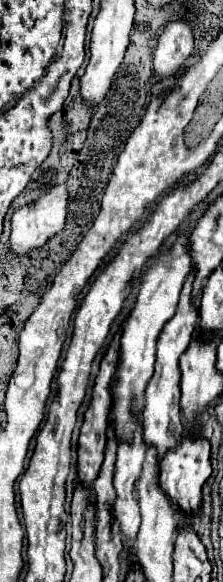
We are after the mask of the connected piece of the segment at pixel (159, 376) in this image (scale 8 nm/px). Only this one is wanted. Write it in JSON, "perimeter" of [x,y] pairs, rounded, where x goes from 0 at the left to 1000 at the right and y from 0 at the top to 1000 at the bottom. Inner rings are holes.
{"perimeter":[[[861,469],[843,473],[825,486],[789,541],[735,558],[709,579],[700,637],[655,665],[655,696],[637,706],[637,741],[646,741],[646,761],[709,775],[709,789],[735,789],[735,782],[771,768],[789,768],[825,751],[825,727],[807,716],[807,610],[852,593],[861,576],[888,558],[888,534],[879,534],[879,524],[861,524],[852,503],[861,503]]]}

